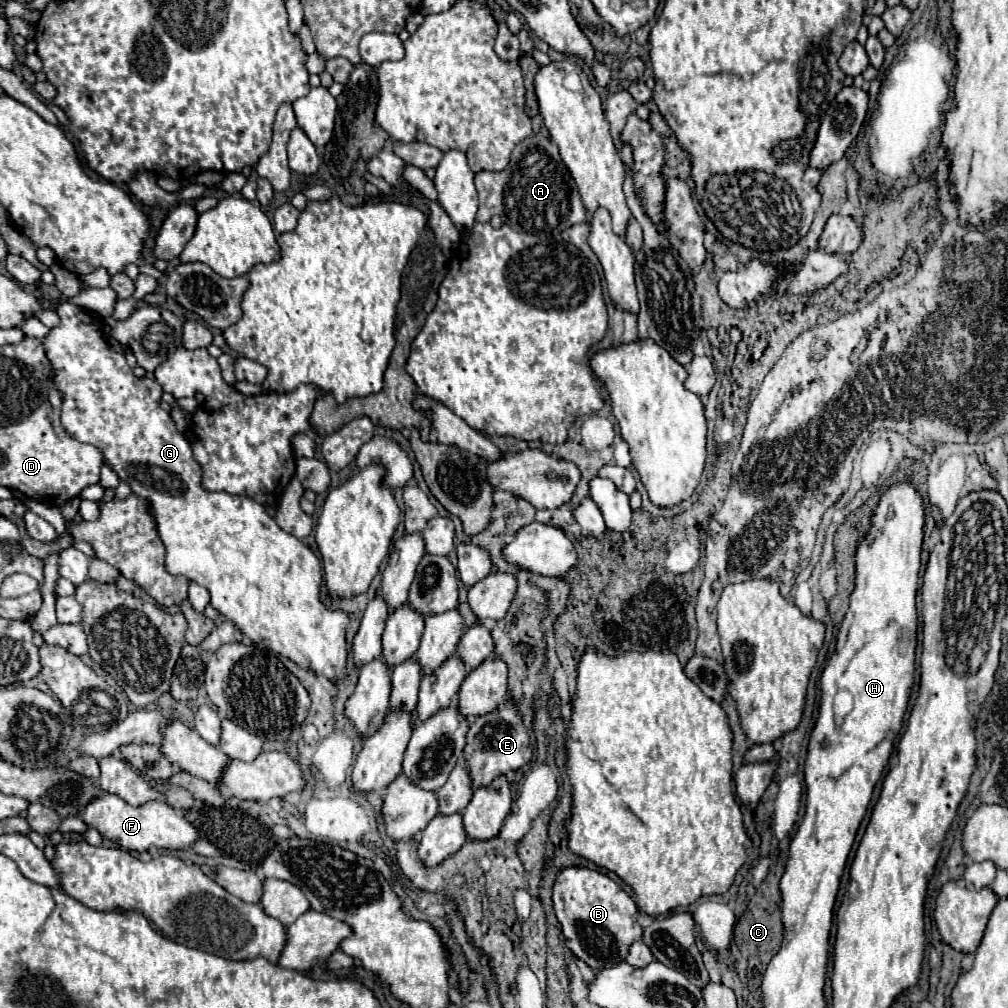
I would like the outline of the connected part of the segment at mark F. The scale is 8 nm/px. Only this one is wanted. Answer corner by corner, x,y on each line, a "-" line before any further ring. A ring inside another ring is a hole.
102,792
100,796
96,796
96,800
92,800
92,804
88,804
88,808
84,808
84,812
80,812
80,818
88,826
96,828
104,838
116,842
120,848
130,852
144,852
150,846
180,850
180,848
188,848
198,840
196,828
162,800
154,800
142,806
130,806
120,796

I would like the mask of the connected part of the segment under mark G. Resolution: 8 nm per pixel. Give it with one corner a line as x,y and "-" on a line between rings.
64,302
58,306
56,314
60,316
60,324
50,328
42,342
54,370
54,384
64,396
60,422
68,436
96,446
104,456
104,464
108,464
118,478
130,486
132,494
150,502
158,536
166,548
166,570
204,586
210,592
210,606
234,622
254,644
268,646
296,662
300,668
314,668
332,682
342,680
348,656
348,614
328,610
318,600
322,566
316,554
302,540
284,532
256,500
204,490
202,468
192,456
190,442
182,432
178,432
172,416
160,408
160,384
150,378
134,376
126,358
110,348
100,328
94,324
96,314
92,310

